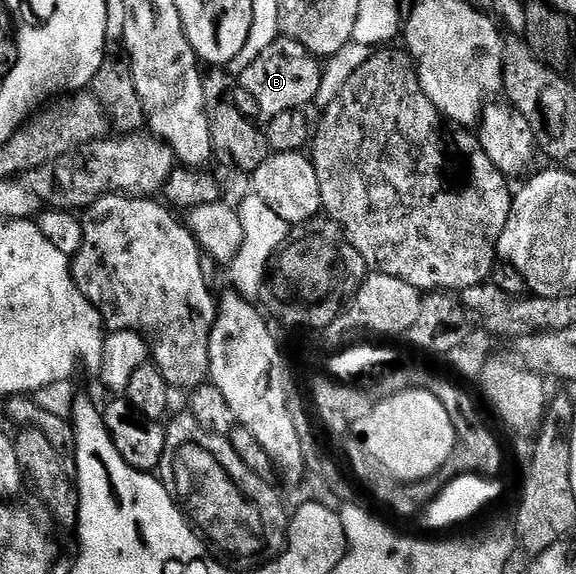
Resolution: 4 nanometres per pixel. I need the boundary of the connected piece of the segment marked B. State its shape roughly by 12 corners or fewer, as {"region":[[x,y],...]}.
{"region":[[279,36],[240,76],[263,118],[305,110],[319,58]]}

